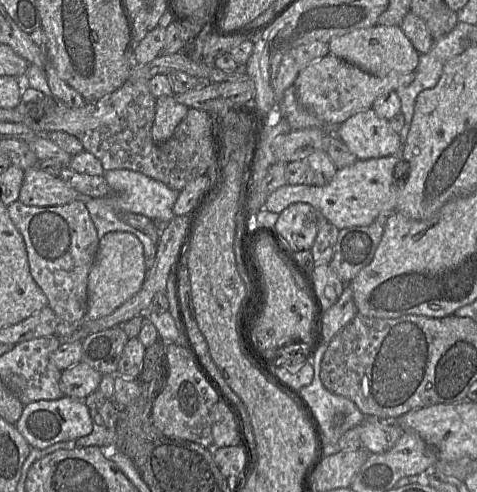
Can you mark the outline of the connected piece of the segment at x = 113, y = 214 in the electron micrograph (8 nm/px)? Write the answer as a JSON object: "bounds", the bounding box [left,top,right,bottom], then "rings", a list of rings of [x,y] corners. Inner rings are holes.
{"bounds":[84,169,179,271],"rings":[[[128,169],[105,171],[104,177],[110,187],[111,193],[100,198],[85,198],[86,200],[84,201],[96,227],[98,237],[101,239],[107,233],[114,231],[128,232],[135,235],[143,244],[144,258],[148,271],[157,253],[157,242],[154,242],[142,231],[124,223],[120,219],[119,214],[123,212],[140,214],[158,223],[158,225],[166,225],[175,217],[173,206],[178,198],[179,191],[173,190],[164,183],[140,172]]]}

